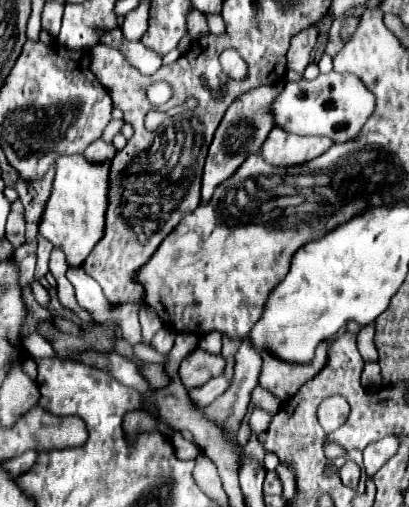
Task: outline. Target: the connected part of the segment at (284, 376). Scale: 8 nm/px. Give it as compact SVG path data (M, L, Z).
M318 345L314 359L306 365L292 365L288 361L280 361L272 353L264 353L260 385L272 395L276 395L280 401L286 401L296 395L296 391L324 367L326 357L328 345Z

